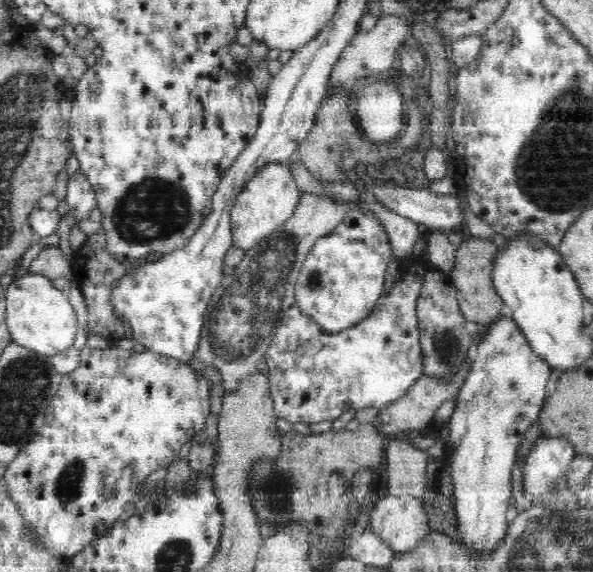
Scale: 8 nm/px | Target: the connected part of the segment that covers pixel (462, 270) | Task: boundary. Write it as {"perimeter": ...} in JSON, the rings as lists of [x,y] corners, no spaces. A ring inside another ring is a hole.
{"perimeter":[[[472,237],[463,241],[455,251],[454,268],[450,270],[448,277],[457,289],[459,308],[467,320],[476,322],[483,327],[495,320],[503,310],[506,310],[505,304],[492,282],[492,261],[494,254],[498,252],[497,245],[484,237]]]}

